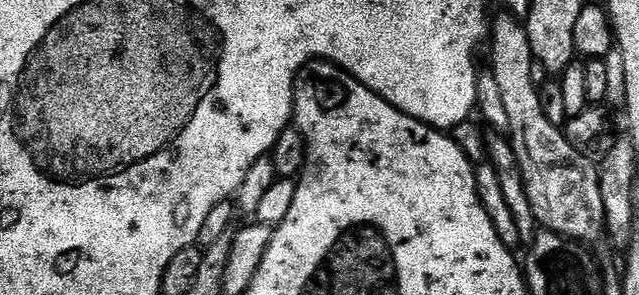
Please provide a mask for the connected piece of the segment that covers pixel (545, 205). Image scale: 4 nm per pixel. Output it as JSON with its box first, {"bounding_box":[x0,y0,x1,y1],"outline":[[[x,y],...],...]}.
{"bounding_box":[488,16,604,243],"outline":[[[513,16],[494,17],[492,28],[488,34],[488,49],[490,45],[489,72],[493,73],[500,96],[504,99],[505,113],[508,115],[510,128],[508,140],[514,146],[516,159],[522,168],[524,187],[528,195],[528,203],[534,212],[534,220],[543,230],[556,233],[571,242],[590,243],[586,241],[603,240],[604,237],[604,203],[600,199],[600,183],[598,182],[599,166],[580,155],[572,143],[568,143],[565,132],[559,126],[548,123],[544,116],[544,107],[540,107],[539,88],[534,86],[531,78],[531,66],[535,61],[532,47],[528,43],[526,26]]]}

